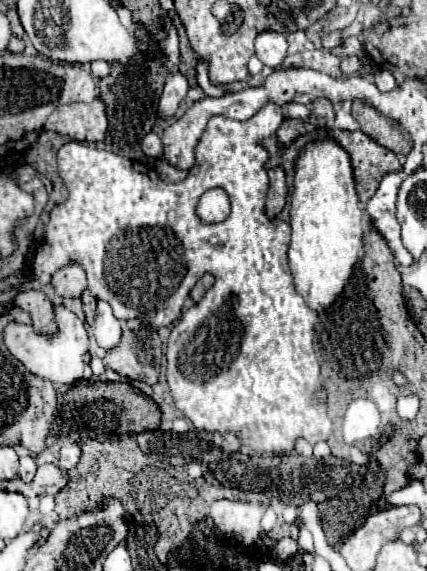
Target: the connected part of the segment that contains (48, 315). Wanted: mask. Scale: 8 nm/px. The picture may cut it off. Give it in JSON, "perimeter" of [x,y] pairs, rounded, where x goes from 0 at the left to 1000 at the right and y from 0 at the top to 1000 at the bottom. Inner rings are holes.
{"perimeter":[[[75,506],[52,510],[37,520],[37,534],[52,538],[75,555],[75,573],[94,587],[126,587],[126,580],[136,580],[122,531],[98,510],[75,510]]]}

